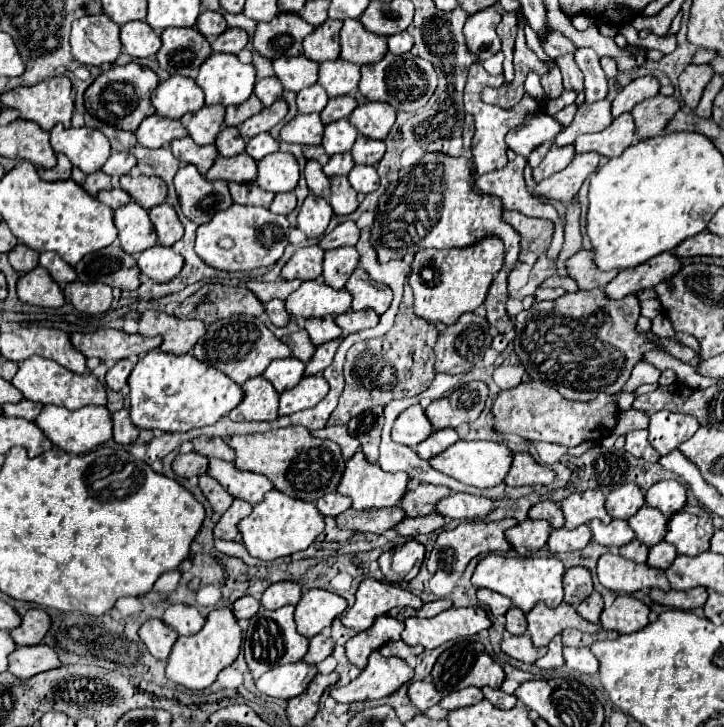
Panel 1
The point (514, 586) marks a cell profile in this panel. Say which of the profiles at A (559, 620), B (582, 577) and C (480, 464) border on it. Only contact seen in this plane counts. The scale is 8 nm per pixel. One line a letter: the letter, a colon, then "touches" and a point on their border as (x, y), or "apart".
A: touches (545, 604)
B: touches (563, 585)
C: apart

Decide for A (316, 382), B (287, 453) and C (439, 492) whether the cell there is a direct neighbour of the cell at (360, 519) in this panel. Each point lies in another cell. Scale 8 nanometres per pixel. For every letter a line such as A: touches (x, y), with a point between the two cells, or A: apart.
A: apart
B: apart
C: touches (402, 509)

